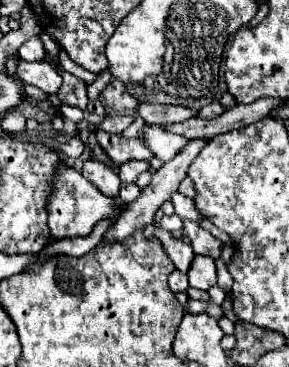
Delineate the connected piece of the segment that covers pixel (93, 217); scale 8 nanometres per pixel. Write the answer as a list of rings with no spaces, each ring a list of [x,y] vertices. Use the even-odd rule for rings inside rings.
[[[61,161],[57,167],[55,181],[53,181],[51,201],[47,201],[47,221],[49,221],[51,235],[55,239],[89,235],[97,221],[101,221],[105,217],[117,217],[115,205],[117,205],[115,199],[99,193],[99,189],[95,189],[95,185],[91,185],[79,171],[75,171],[73,167],[69,167]]]

